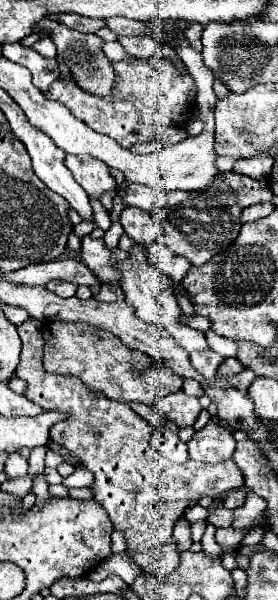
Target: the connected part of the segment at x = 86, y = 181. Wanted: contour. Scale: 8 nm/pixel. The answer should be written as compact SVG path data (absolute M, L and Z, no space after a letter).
M67 154L65 166L89 196L99 198L99 194L107 190L117 190L117 184L109 174L109 168L105 166L105 162L97 158L79 158L75 154Z

